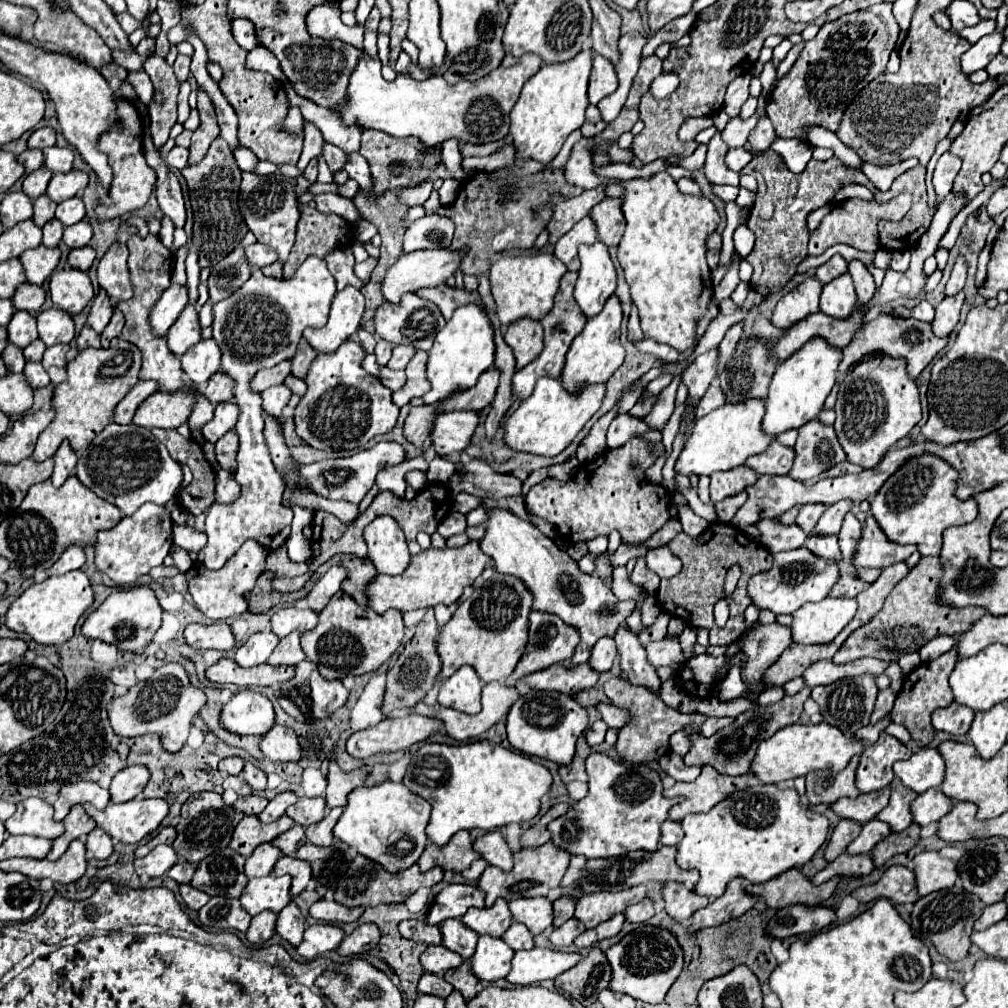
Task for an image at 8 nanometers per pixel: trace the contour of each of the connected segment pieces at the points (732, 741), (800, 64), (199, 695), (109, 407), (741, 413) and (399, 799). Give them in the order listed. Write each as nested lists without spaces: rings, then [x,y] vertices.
[[[805,686],[801,692],[793,694],[793,696],[785,696],[783,700],[769,704],[769,706],[761,706],[757,710],[749,710],[743,712],[741,716],[735,718],[735,722],[719,732],[715,732],[713,736],[703,736],[703,734],[691,734],[689,742],[691,748],[689,752],[683,756],[683,762],[687,766],[703,766],[703,764],[711,764],[715,766],[715,770],[719,770],[719,774],[727,774],[727,776],[739,776],[751,770],[751,762],[755,758],[757,746],[771,738],[771,734],[775,734],[775,730],[793,724],[799,720],[801,712],[803,712],[803,702],[809,698],[811,688]]]
[[[889,2],[873,4],[867,10],[857,10],[823,24],[819,34],[805,44],[795,66],[771,94],[767,116],[777,136],[803,138],[803,126],[807,124],[819,124],[837,132],[839,118],[851,104],[851,98],[855,98],[867,82],[885,72],[897,38],[899,24],[895,22]]]
[[[171,662],[157,668],[149,680],[139,682],[125,696],[115,698],[109,704],[109,720],[119,736],[143,736],[153,732],[161,738],[165,750],[177,752],[189,736],[193,716],[205,706],[205,702],[205,692],[191,684],[187,670],[181,664]]]
[[[113,338],[109,348],[85,348],[67,364],[67,380],[55,386],[53,406],[57,410],[53,422],[41,432],[33,458],[37,462],[53,456],[63,440],[69,440],[73,450],[83,450],[91,440],[115,418],[115,406],[125,398],[127,390],[139,382],[141,350],[131,342]]]
[[[749,398],[747,402],[737,404],[723,404],[711,410],[707,416],[699,418],[695,424],[695,432],[681,450],[675,470],[689,476],[689,474],[711,474],[717,470],[731,470],[743,464],[751,454],[759,454],[771,446],[775,436],[765,434],[761,428],[761,420],[765,414],[765,400]]]
[[[385,780],[371,788],[355,788],[349,794],[349,802],[333,828],[333,834],[359,854],[383,864],[389,872],[399,872],[413,866],[429,844],[425,834],[429,814],[431,804],[427,804],[419,794],[413,794],[403,782]]]

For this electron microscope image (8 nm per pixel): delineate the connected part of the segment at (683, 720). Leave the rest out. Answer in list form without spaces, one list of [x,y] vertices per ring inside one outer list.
[[[611,678],[605,684],[605,694],[613,706],[629,712],[629,722],[617,730],[617,742],[615,742],[617,754],[621,756],[621,760],[629,764],[645,764],[645,762],[657,760],[657,754],[661,756],[669,752],[669,736],[673,732],[679,732],[685,724],[697,726],[703,720],[703,716],[689,716],[669,706],[663,706],[663,702],[647,688],[631,688],[625,680]]]

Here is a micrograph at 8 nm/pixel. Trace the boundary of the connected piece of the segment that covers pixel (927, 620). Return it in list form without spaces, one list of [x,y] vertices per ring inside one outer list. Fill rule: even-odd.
[[[923,556],[915,568],[891,590],[887,596],[881,612],[865,626],[857,628],[837,650],[833,656],[835,664],[847,664],[851,660],[873,656],[881,660],[899,660],[903,654],[917,652],[921,646],[925,646],[929,640],[947,634],[947,636],[959,636],[965,630],[969,630],[979,618],[987,614],[981,606],[967,606],[967,608],[955,608],[945,606],[939,602],[939,588],[941,588],[941,576],[943,576],[943,564],[939,556]]]

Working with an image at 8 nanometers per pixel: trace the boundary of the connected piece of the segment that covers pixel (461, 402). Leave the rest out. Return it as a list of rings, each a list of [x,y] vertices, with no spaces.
[[[491,366],[489,370],[485,370],[479,376],[479,382],[473,388],[463,390],[463,392],[455,394],[453,398],[445,400],[439,406],[439,412],[445,412],[445,410],[477,410],[477,412],[481,412],[485,406],[489,406],[493,402],[497,382],[499,382],[499,370],[495,366]]]

